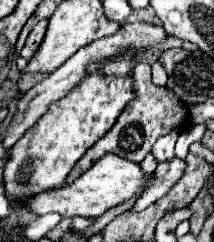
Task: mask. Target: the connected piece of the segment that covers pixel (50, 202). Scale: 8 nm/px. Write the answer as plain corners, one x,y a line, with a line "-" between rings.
104,154
104,158
100,158
88,172
78,176
74,182
64,184
58,190
44,190
36,196
30,196
24,200
24,206
30,212
34,212
36,216
56,212
56,214
68,216
68,218
72,218
72,216
98,218
108,208
132,198
136,192
142,192
148,186
148,178
152,178
152,174
144,176
138,164
128,162
116,154

